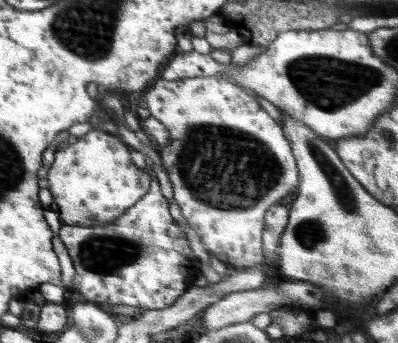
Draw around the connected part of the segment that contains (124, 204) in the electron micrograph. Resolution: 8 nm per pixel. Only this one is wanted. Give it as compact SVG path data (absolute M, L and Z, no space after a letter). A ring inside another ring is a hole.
M94 128L78 138L78 142L56 152L55 157L47 178L50 182L50 190L55 196L55 208L60 213L63 224L87 227L112 224L122 215L127 214L152 190L153 177L133 163L132 147L121 142L117 133L111 134L100 128Z

